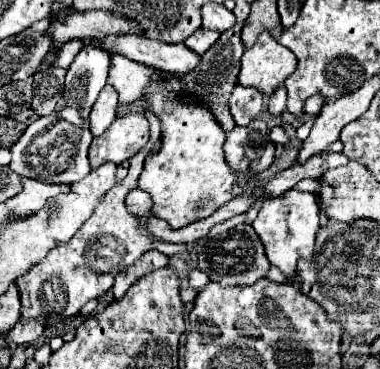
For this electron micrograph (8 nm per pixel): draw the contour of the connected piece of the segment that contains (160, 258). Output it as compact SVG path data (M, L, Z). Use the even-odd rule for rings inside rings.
M147 251L145 255L141 255L141 259L137 263L133 263L129 267L129 271L131 271L133 277L143 277L143 275L155 271L155 269L165 267L167 265L167 259L169 257L163 255L163 253L159 253L159 251Z

